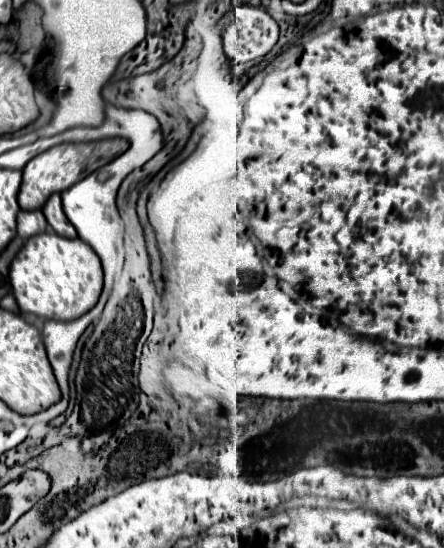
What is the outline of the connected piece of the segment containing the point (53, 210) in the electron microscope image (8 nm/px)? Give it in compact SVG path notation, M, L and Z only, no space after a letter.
M54 193L54 195L46 201L46 205L42 207L42 213L46 215L48 223L52 225L52 229L54 229L58 235L68 237L68 239L76 239L76 237L78 237L74 225L66 219L66 215L64 215L64 211L62 211L62 201L60 201L60 195L58 195L58 193Z

